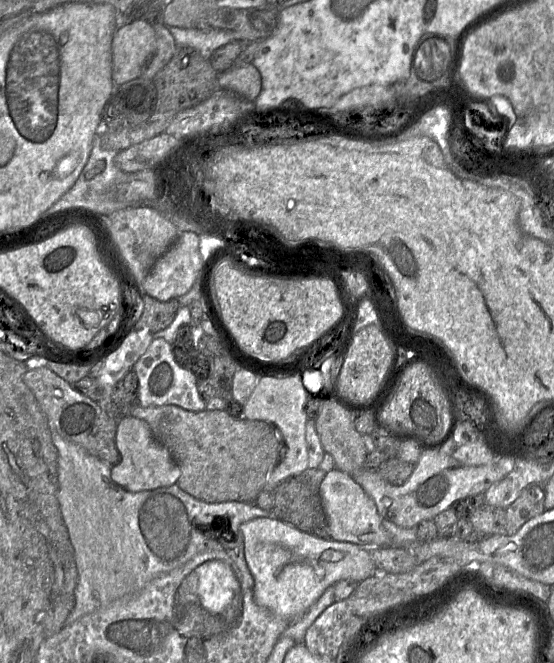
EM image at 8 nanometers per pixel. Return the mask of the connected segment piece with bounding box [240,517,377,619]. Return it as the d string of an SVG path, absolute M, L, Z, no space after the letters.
M258 517L240 525L244 537L244 556L254 579L254 600L284 619L294 619L314 604L329 587L344 579L361 582L376 573L377 567L366 547L334 539L324 539L295 526L287 525L276 517Z

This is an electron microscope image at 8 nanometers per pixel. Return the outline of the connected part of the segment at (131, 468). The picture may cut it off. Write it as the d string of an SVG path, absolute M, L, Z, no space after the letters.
M133 416L119 418L117 422L115 445L120 461L111 467L112 480L129 492L149 491L172 486L180 477L180 469L170 451L157 441L149 425Z

